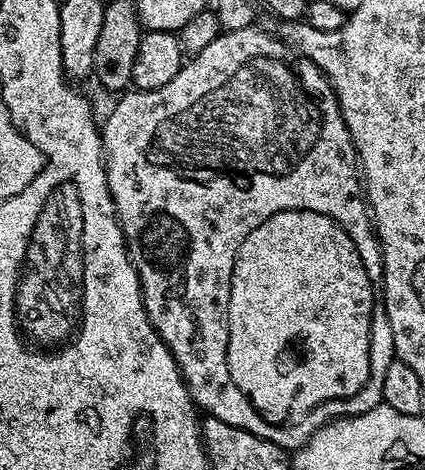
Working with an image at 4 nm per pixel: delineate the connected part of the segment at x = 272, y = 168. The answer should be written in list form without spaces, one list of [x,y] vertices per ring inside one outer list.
[[[252,26],[245,30],[233,30],[223,32],[216,40],[209,42],[205,50],[194,53],[184,63],[183,69],[173,78],[173,82],[165,82],[157,90],[140,92],[127,90],[118,97],[119,100],[111,108],[107,121],[101,124],[101,139],[107,165],[107,185],[113,198],[115,217],[119,219],[119,226],[123,231],[123,240],[127,244],[127,253],[133,262],[133,266],[139,275],[139,289],[143,292],[143,305],[149,314],[152,326],[157,334],[165,342],[165,346],[171,351],[179,374],[183,377],[183,383],[191,391],[191,399],[200,409],[204,408],[207,416],[215,416],[223,422],[229,422],[231,426],[249,430],[266,440],[272,440],[284,450],[295,450],[302,445],[309,435],[309,428],[299,424],[296,428],[282,428],[282,423],[272,422],[263,413],[251,405],[246,393],[242,392],[233,380],[233,374],[229,370],[227,351],[229,350],[229,298],[231,297],[231,279],[235,269],[235,259],[239,256],[239,247],[245,238],[257,226],[261,226],[270,216],[276,216],[279,212],[316,212],[325,214],[336,220],[339,225],[353,238],[353,242],[362,255],[365,272],[372,278],[382,275],[382,256],[379,253],[379,239],[375,237],[375,230],[371,222],[371,213],[367,207],[365,193],[361,183],[361,173],[355,154],[355,144],[351,140],[349,130],[343,121],[343,115],[339,109],[339,99],[335,91],[331,89],[327,76],[308,60],[296,54],[278,35],[270,36],[262,32],[259,26]]]

